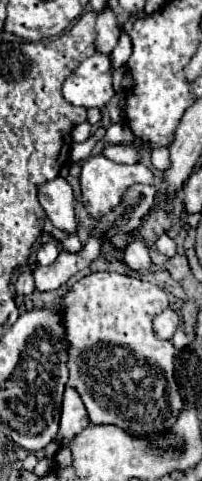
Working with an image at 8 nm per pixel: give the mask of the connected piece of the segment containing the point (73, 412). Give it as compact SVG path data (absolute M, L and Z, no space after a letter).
M65 388L63 412L61 412L61 422L59 422L59 434L63 436L63 440L71 440L89 424L91 422L89 422L87 410L79 392L75 392L75 388Z

